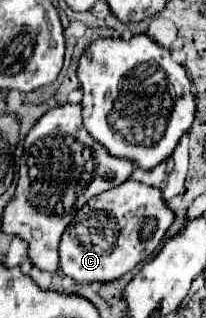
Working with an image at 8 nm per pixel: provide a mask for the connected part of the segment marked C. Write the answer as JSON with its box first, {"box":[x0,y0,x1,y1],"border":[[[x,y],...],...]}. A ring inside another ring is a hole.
{"box":[59,180,175,282],"border":[[[127,180],[85,202],[59,242],[61,272],[75,282],[113,282],[147,260],[161,244],[175,214],[167,208],[161,190]]]}

